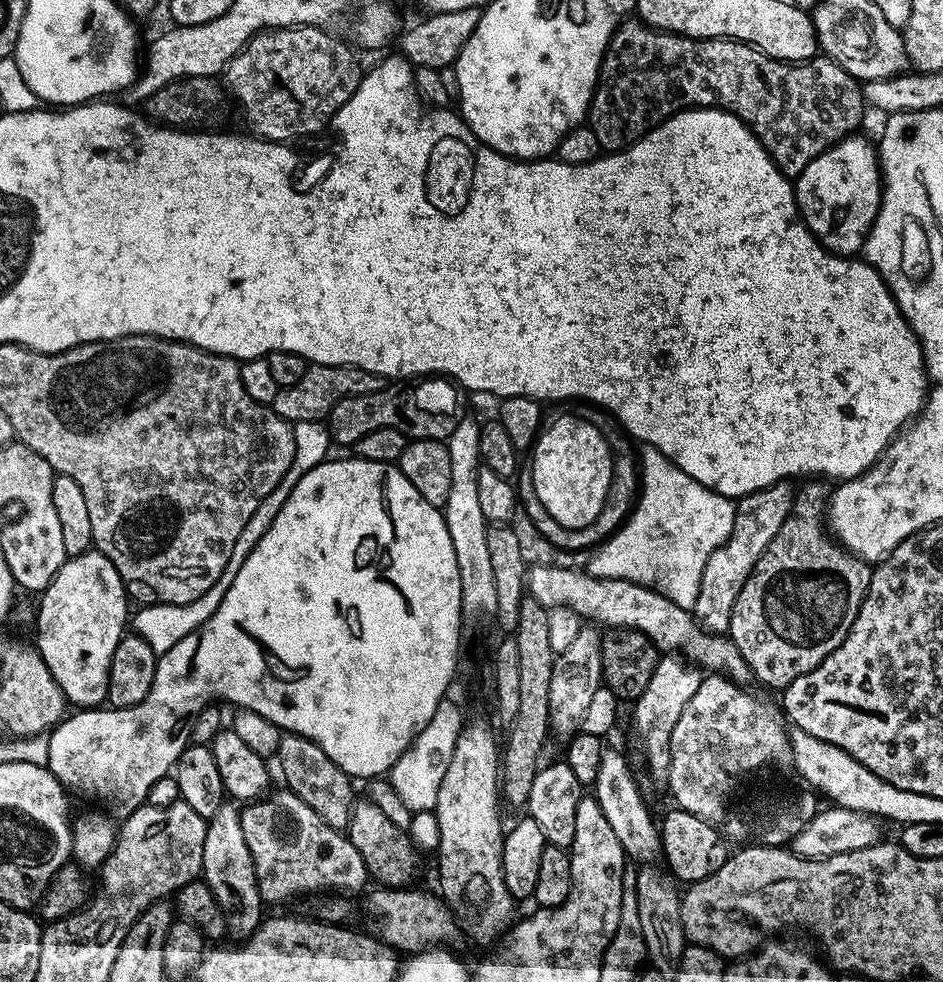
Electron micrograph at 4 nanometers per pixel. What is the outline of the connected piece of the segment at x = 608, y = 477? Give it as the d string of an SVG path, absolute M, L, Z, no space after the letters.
M578 414L560 416L549 428L547 425L537 436L530 455L532 455L530 471L534 482L534 490L538 494L538 502L542 502L542 506L546 506L550 518L564 528L590 526L590 522L594 522L594 518L598 518L598 514L606 502L606 494L612 481L614 457L611 448L608 447L606 438L589 420L583 420Z

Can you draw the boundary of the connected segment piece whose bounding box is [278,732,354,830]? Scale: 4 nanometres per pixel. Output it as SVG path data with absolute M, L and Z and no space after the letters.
M285 732L280 738L280 750L278 761L280 768L284 771L284 780L287 791L293 792L318 818L322 818L324 824L337 830L347 829L350 818L352 817L352 805L354 795L352 796L353 777L347 776L330 758L326 758L326 750L310 738L302 738L293 732Z

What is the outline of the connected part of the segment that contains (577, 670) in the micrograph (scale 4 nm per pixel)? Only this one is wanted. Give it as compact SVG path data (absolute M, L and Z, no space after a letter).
M581 627L580 633L566 650L559 653L552 661L550 674L550 724L551 731L563 738L571 738L581 731L582 722L587 721L590 702L594 702L594 694L602 687L602 662L600 661L599 628Z

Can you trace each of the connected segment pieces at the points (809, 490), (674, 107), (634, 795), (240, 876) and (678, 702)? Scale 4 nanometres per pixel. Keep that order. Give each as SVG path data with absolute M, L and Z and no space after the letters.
M824 482L801 484L804 485L798 488L792 501L792 512L786 522L782 522L778 534L774 534L774 542L770 542L762 558L758 558L750 578L746 578L746 586L742 586L734 602L727 630L727 635L748 663L749 673L777 690L787 688L794 678L802 678L802 674L814 670L833 650L839 648L850 626L854 626L854 618L862 606L872 577L869 561L849 552L826 531L829 485Z
M625 18L617 26L604 52L596 93L592 96L586 117L586 127L594 130L601 149L605 153L620 152L669 116L675 116L691 107L720 108L724 112L733 112L758 137L762 147L776 163L776 169L789 178L806 170L806 166L818 158L818 154L853 135L866 113L861 81L855 80L845 68L827 58L813 58L803 62L776 60L759 48L742 44L739 40L697 40L647 27L639 18Z
M612 746L605 747L602 754L602 766L598 766L598 778L594 785L594 795L598 806L602 806L602 814L606 814L606 822L610 822L610 830L618 837L618 842L624 847L625 853L637 861L644 862L647 856L661 851L660 835L657 825L652 825L652 818L644 806L644 798L636 785L636 778L628 760L620 752L615 752Z
M224 803L209 823L206 842L202 846L202 879L214 894L218 906L224 911L231 931L251 934L260 927L262 901L254 870L254 858L250 854L250 846L246 846L246 834L242 834L240 808L235 803Z
M676 654L661 655L646 690L642 690L640 697L631 705L632 728L640 739L648 772L660 782L667 781L670 770L670 734L674 734L674 722L678 722L682 710L686 710L686 702L694 698L701 679L701 669L693 666L687 659Z

